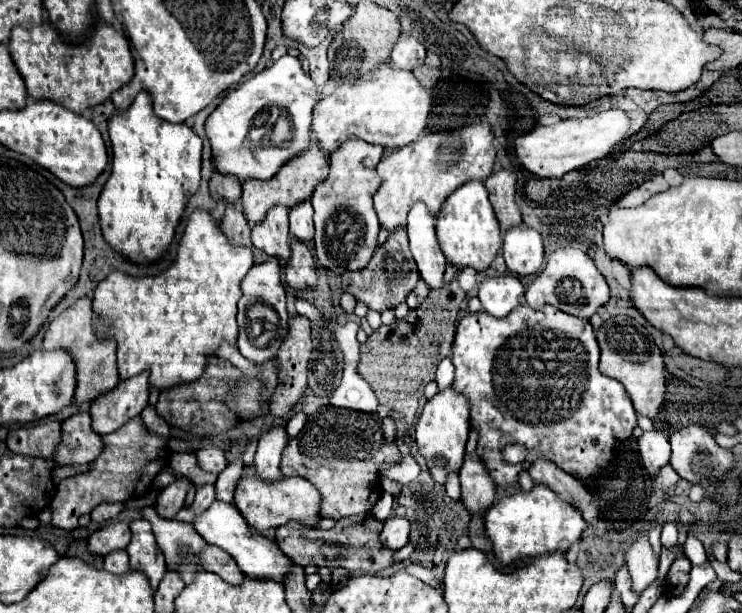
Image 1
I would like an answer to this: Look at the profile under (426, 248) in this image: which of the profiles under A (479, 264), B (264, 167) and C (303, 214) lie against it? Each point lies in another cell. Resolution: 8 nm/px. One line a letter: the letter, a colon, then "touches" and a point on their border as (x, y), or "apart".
A: touches (437, 241)
B: apart
C: apart

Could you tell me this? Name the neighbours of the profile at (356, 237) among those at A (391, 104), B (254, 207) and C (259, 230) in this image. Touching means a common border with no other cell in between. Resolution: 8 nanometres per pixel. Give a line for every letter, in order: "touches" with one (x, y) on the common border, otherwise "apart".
A: touches (359, 139)
B: touches (325, 178)
C: apart

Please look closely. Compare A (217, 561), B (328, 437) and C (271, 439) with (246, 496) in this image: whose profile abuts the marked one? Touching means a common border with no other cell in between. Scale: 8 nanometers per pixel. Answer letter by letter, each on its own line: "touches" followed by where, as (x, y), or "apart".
A: apart
B: touches (313, 485)
C: touches (265, 481)

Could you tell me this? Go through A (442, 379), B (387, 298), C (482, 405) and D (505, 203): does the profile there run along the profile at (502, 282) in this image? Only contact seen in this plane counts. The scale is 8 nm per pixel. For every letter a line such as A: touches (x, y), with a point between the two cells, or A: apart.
A: apart
B: apart
C: touches (500, 317)
D: apart

